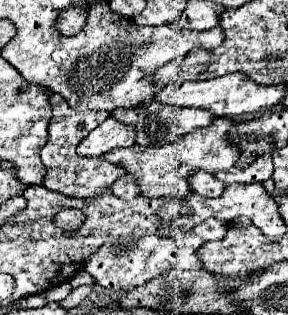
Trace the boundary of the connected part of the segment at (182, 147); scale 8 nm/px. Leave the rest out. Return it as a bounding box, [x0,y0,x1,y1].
[104,118,240,198]

